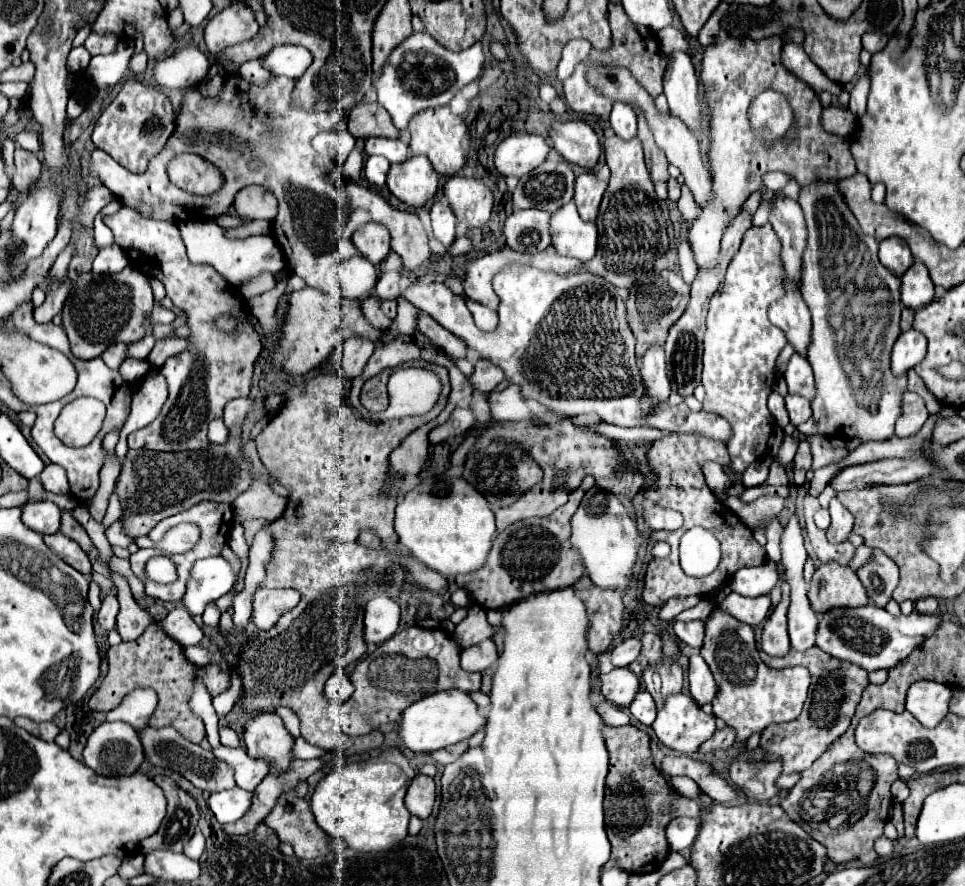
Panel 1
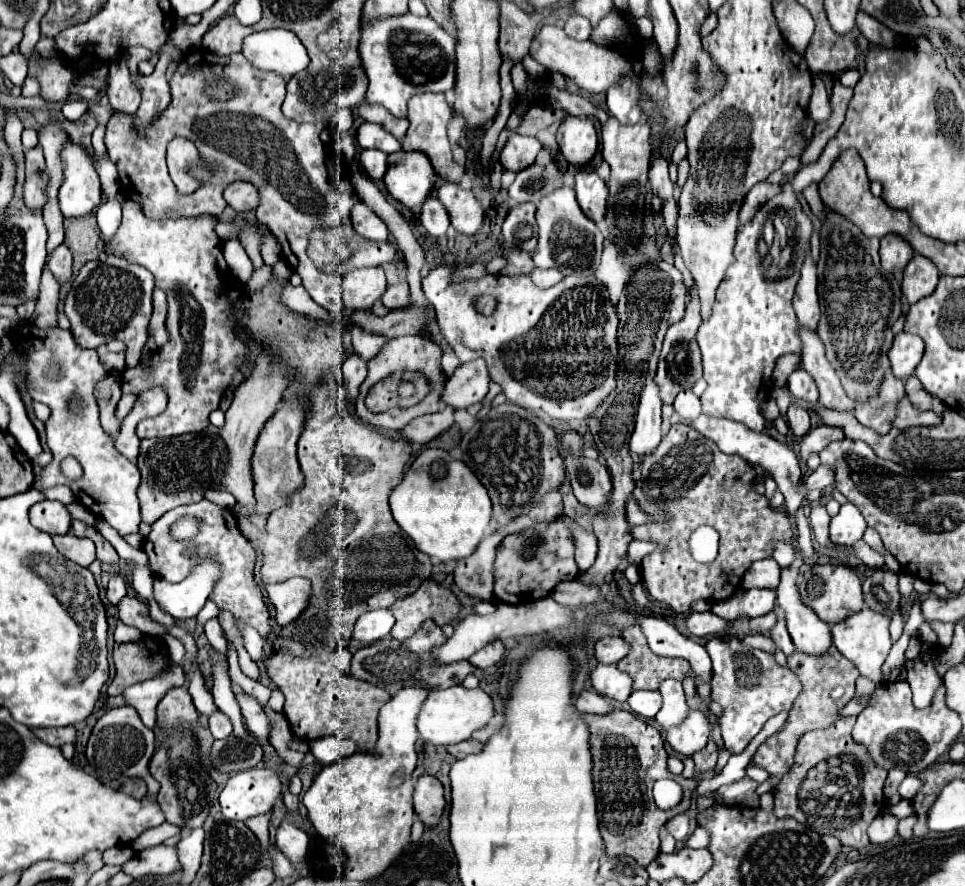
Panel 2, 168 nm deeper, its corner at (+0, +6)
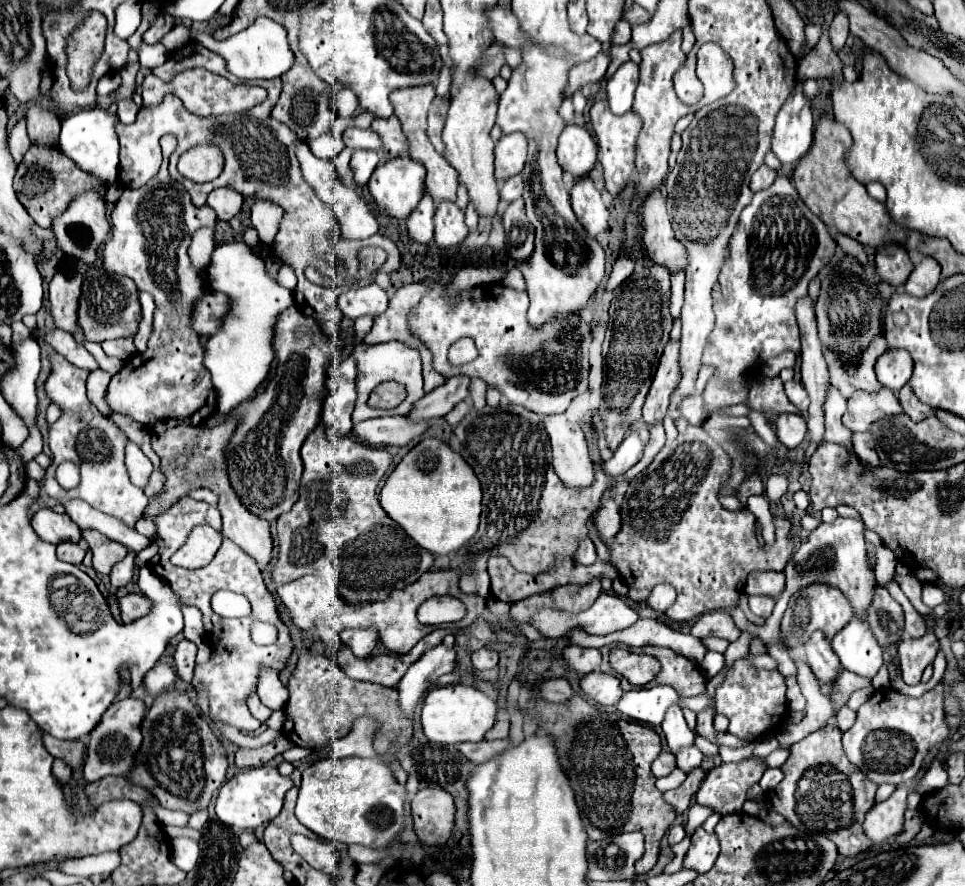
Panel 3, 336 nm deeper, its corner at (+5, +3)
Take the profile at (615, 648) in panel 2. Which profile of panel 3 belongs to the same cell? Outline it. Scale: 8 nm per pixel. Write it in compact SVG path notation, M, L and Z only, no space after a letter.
M569 645L567 649L563 649L563 657L581 675L587 675L589 671L597 671L601 665L601 651L581 645Z

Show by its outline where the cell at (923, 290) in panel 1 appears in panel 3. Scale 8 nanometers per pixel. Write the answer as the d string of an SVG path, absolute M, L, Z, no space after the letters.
M923 257L915 265L915 269L909 275L909 279L905 281L903 289L905 289L905 293L909 293L913 297L925 297L941 281L939 275L941 275L941 267L937 265L937 261L933 261L933 257Z

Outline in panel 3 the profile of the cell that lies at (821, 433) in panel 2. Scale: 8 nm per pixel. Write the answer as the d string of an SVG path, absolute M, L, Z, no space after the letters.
M883 389L881 393L853 393L853 397L849 397L847 413L843 415L843 425L849 431L867 431L873 421L901 413L901 403L889 389Z

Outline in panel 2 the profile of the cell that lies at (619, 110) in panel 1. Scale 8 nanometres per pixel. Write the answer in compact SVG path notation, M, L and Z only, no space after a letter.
M622 78L618 86L608 90L608 110L622 124L640 122L642 110L638 106L638 90L634 90L634 82L630 82L630 78Z

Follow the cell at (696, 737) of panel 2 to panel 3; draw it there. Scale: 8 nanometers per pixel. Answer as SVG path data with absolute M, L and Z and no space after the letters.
M693 743L689 747L681 747L677 753L677 767L683 769L685 773L689 773L689 769L693 769L693 765L701 765L701 759L703 759L703 753L699 751L699 747Z

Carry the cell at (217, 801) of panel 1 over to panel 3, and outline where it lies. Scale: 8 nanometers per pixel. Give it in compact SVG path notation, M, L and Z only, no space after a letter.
M271 765L243 769L235 773L221 789L215 801L215 813L217 817L229 825L229 827L241 827L241 829L255 829L263 823L269 823L275 819L283 807L285 793L293 787L293 781L287 777L281 777L279 771Z

